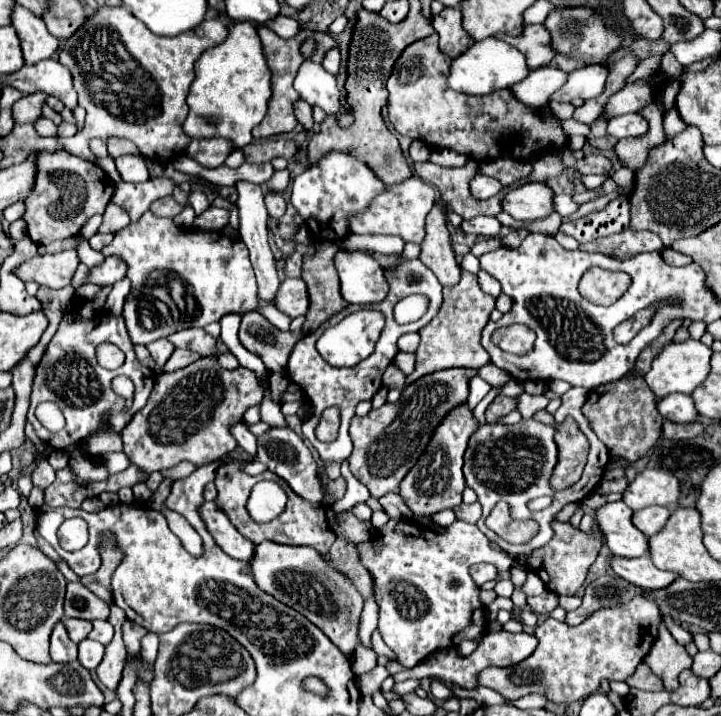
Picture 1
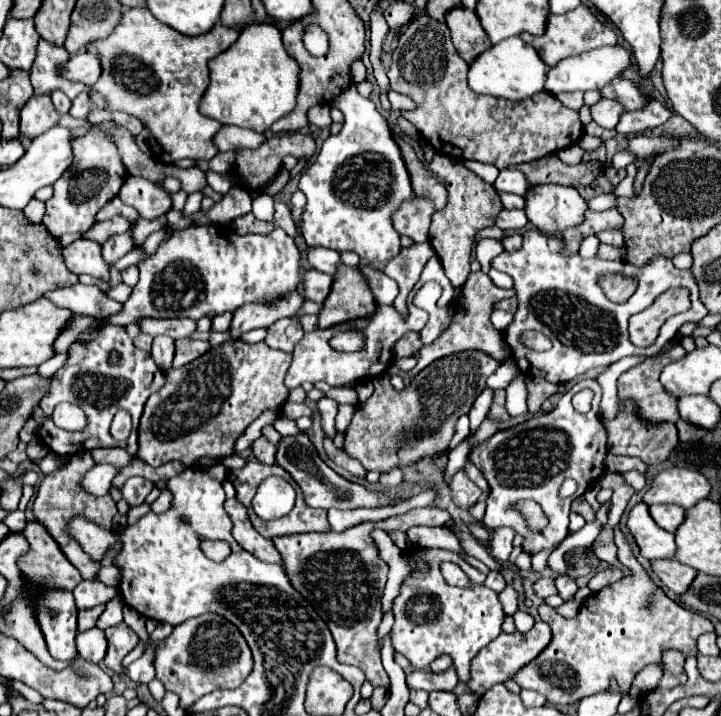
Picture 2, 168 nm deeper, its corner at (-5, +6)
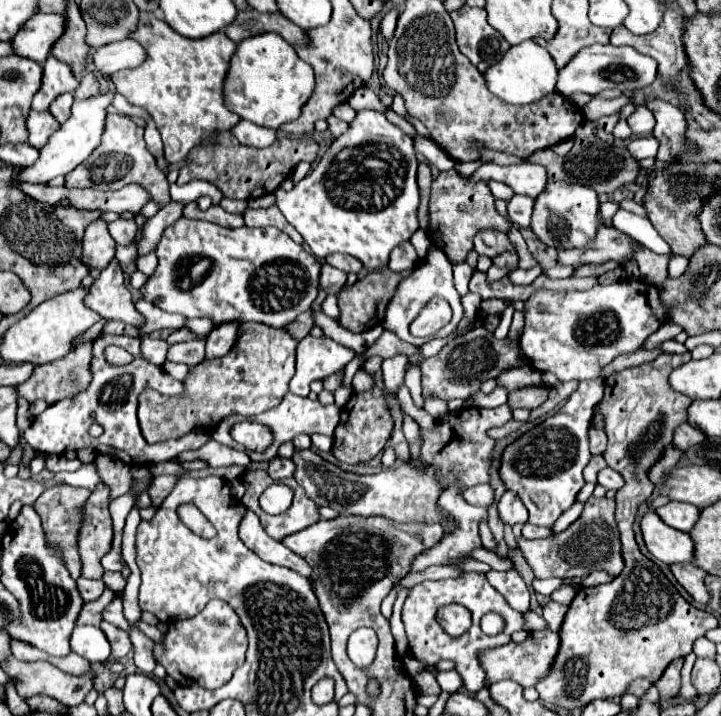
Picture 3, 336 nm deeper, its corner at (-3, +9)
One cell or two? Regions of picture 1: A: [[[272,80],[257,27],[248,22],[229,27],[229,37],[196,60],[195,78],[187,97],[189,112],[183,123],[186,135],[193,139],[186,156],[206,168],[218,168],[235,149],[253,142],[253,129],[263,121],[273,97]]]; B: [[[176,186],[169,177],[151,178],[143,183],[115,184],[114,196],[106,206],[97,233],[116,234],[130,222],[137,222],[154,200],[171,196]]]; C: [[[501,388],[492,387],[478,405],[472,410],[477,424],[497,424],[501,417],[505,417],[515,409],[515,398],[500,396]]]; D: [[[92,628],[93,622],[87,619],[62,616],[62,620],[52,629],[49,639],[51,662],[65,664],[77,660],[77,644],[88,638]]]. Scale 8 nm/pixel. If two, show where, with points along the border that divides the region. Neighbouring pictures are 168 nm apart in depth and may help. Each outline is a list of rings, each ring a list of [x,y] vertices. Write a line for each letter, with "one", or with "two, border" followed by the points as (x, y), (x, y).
A: two, border (193, 140), (195, 138), (222, 137), (226, 138), (235, 148)
B: two, border (111, 202), (116, 203), (129, 216), (131, 221)
C: two, border (499, 396), (486, 407), (484, 412), (486, 421)
D: two, border (62, 620), (61, 623), (65, 627), (67, 635), (77, 643)

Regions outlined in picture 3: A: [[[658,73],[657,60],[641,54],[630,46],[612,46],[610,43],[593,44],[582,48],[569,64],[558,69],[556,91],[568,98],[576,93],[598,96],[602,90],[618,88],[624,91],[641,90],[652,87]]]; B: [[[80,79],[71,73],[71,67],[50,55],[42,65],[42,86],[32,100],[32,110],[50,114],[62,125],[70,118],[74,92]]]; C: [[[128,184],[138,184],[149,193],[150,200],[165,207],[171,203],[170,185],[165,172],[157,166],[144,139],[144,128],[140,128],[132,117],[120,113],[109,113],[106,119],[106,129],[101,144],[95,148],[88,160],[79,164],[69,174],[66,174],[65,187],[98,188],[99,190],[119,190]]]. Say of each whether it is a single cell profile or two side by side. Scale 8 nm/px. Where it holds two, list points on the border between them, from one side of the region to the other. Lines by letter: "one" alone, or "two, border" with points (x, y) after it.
A: one
B: two, border (72, 94), (66, 92), (59, 95), (49, 105), (50, 110)
C: one

